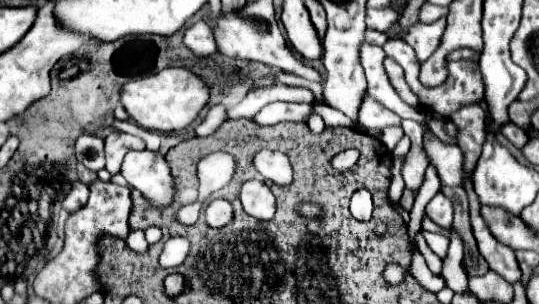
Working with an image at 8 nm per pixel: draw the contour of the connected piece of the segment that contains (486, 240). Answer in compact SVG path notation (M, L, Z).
M464 181L464 189L466 189L468 199L470 199L470 219L472 219L472 229L474 229L476 241L478 241L480 255L486 259L488 267L494 273L498 273L510 285L514 285L522 277L522 271L518 267L514 251L508 249L506 245L500 245L488 233L488 229L484 229L484 221L480 221L480 213L478 213L480 211L480 201L476 201L476 193L472 193L472 183L470 181Z

